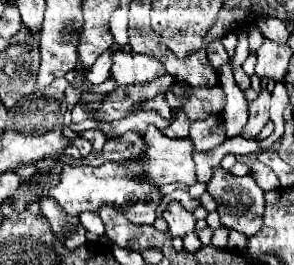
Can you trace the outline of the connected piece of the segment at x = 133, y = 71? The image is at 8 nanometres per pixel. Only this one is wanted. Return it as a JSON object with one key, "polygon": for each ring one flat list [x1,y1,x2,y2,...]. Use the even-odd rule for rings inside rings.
{"polygon":[[116,52,112,56,112,74,118,86,122,84,142,84,166,74,166,68,160,60,154,60,136,52]]}

